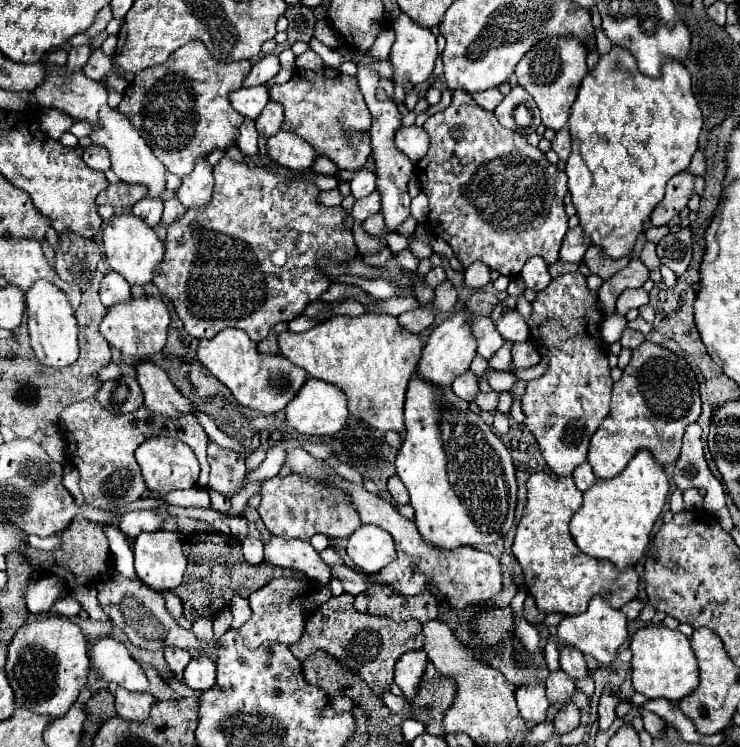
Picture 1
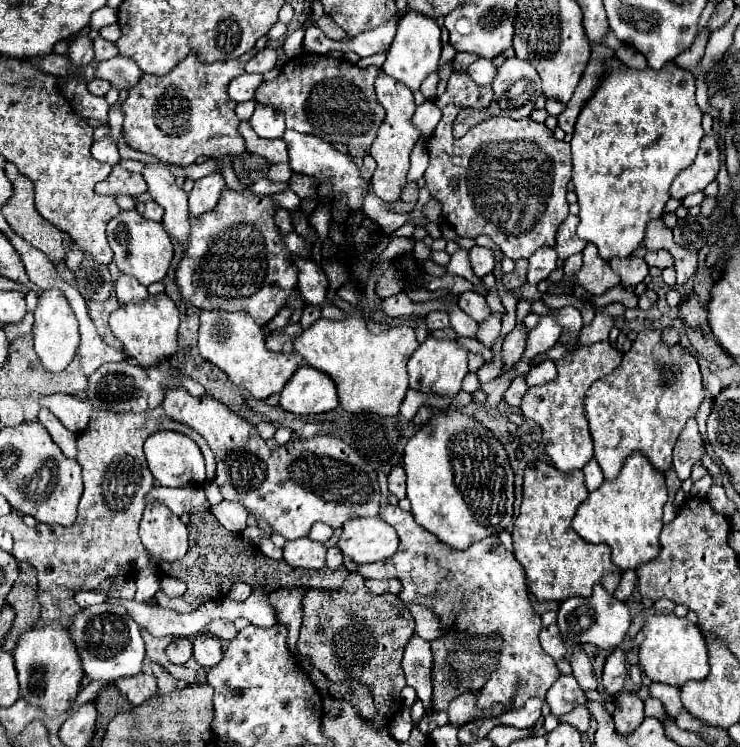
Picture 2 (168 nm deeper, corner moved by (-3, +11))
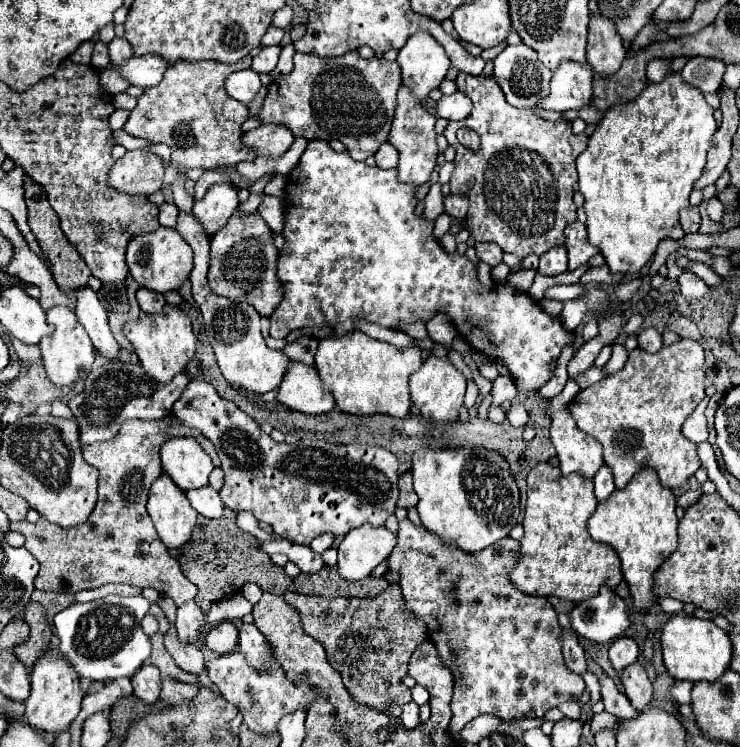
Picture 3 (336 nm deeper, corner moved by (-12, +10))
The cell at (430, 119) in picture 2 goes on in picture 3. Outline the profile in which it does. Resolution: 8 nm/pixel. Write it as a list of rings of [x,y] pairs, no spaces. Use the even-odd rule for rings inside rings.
[[[454,93],[450,97],[442,97],[438,103],[436,103],[436,113],[438,117],[442,119],[448,119],[448,121],[460,121],[464,117],[468,117],[472,111],[472,101],[462,95],[462,93]]]

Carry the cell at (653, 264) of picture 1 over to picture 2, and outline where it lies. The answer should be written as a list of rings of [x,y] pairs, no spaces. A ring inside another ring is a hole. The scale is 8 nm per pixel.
[[[655,250],[655,252],[647,252],[645,254],[645,262],[649,266],[657,266],[657,268],[669,268],[673,266],[673,256],[669,254],[669,250]]]

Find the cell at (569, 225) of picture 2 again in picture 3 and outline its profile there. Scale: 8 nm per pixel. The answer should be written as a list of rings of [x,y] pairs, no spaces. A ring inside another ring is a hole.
[[[574,221],[572,225],[566,227],[564,235],[566,235],[564,247],[568,251],[568,271],[574,271],[576,267],[588,263],[588,259],[598,253],[598,249],[588,243],[586,225],[584,223]]]

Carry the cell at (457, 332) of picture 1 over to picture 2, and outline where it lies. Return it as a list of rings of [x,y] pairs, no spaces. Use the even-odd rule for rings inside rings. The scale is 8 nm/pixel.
[[[429,336],[411,356],[407,362],[409,372],[409,388],[425,392],[425,394],[437,394],[443,398],[453,398],[461,390],[461,380],[467,374],[467,350],[457,346],[455,340],[437,340]]]

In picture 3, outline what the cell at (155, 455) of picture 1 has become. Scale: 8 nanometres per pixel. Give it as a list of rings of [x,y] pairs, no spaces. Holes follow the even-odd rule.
[[[172,437],[162,445],[160,457],[164,473],[168,473],[182,491],[208,485],[214,463],[198,441],[190,437]]]

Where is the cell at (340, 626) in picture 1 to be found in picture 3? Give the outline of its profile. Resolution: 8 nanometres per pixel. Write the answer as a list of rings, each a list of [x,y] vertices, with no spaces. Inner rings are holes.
[[[390,585],[372,599],[322,599],[286,593],[284,601],[298,609],[304,631],[322,643],[330,665],[342,675],[346,689],[358,703],[390,717],[402,715],[402,707],[412,701],[410,689],[402,679],[408,675],[410,655],[428,639],[428,627],[404,609],[404,597],[398,585]]]

